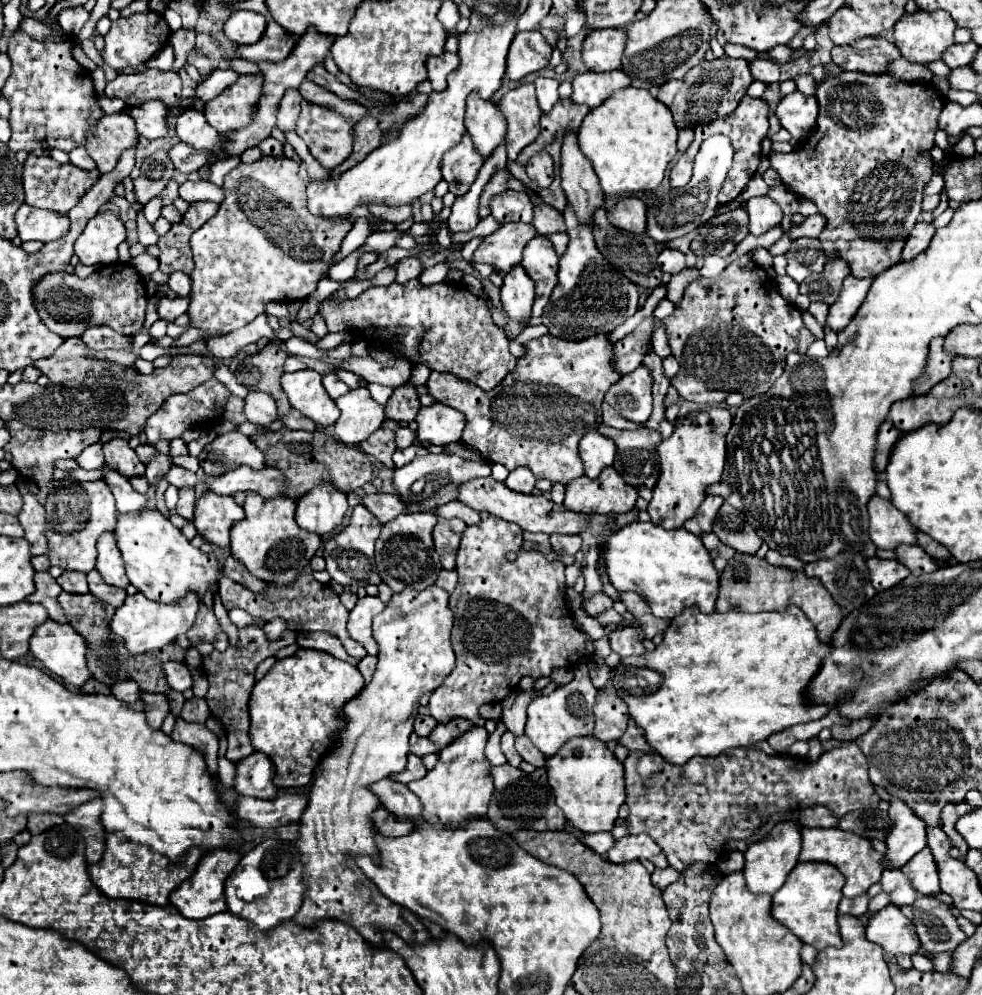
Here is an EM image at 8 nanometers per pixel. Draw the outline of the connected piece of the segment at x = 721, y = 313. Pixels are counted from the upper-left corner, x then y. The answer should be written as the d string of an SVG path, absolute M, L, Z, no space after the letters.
M750 254L738 256L716 278L698 278L690 282L682 300L676 304L674 314L662 322L666 326L672 354L680 362L680 370L672 378L672 386L684 400L704 404L722 402L730 392L742 392L746 398L766 392L782 374L786 354L806 354L808 346L816 340L804 326L798 308L780 296L776 286L770 282L770 276L752 260Z

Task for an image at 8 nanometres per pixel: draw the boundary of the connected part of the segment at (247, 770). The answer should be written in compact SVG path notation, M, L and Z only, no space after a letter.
M254 752L236 764L234 790L242 796L254 796L262 800L272 800L278 794L278 788L272 782L274 764L266 754Z

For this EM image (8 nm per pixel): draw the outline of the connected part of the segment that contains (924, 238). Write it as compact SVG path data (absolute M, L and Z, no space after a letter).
M916 222L914 230L910 232L910 236L904 242L904 250L902 250L902 260L912 260L914 256L918 256L922 250L928 248L930 240L934 236L934 228L926 222Z

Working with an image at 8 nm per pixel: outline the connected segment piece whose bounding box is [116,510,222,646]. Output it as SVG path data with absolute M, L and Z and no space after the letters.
M144 510L140 514L120 514L116 526L116 540L122 552L126 574L130 582L150 600L156 602L180 602L184 594L196 592L200 596L200 610L194 626L186 633L192 646L200 642L216 642L216 636L222 634L222 626L212 610L204 604L204 594L218 592L218 578L222 574L222 566L214 554L204 554L200 548L194 548L190 540L174 528L168 518L164 518L158 510Z

